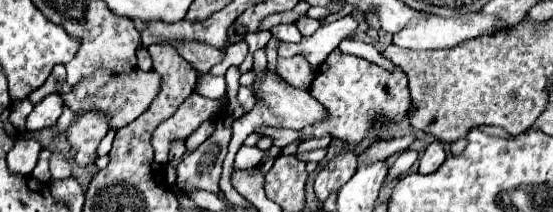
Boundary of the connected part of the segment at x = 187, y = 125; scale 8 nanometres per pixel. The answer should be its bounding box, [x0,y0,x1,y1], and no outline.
[151,94,225,164]

